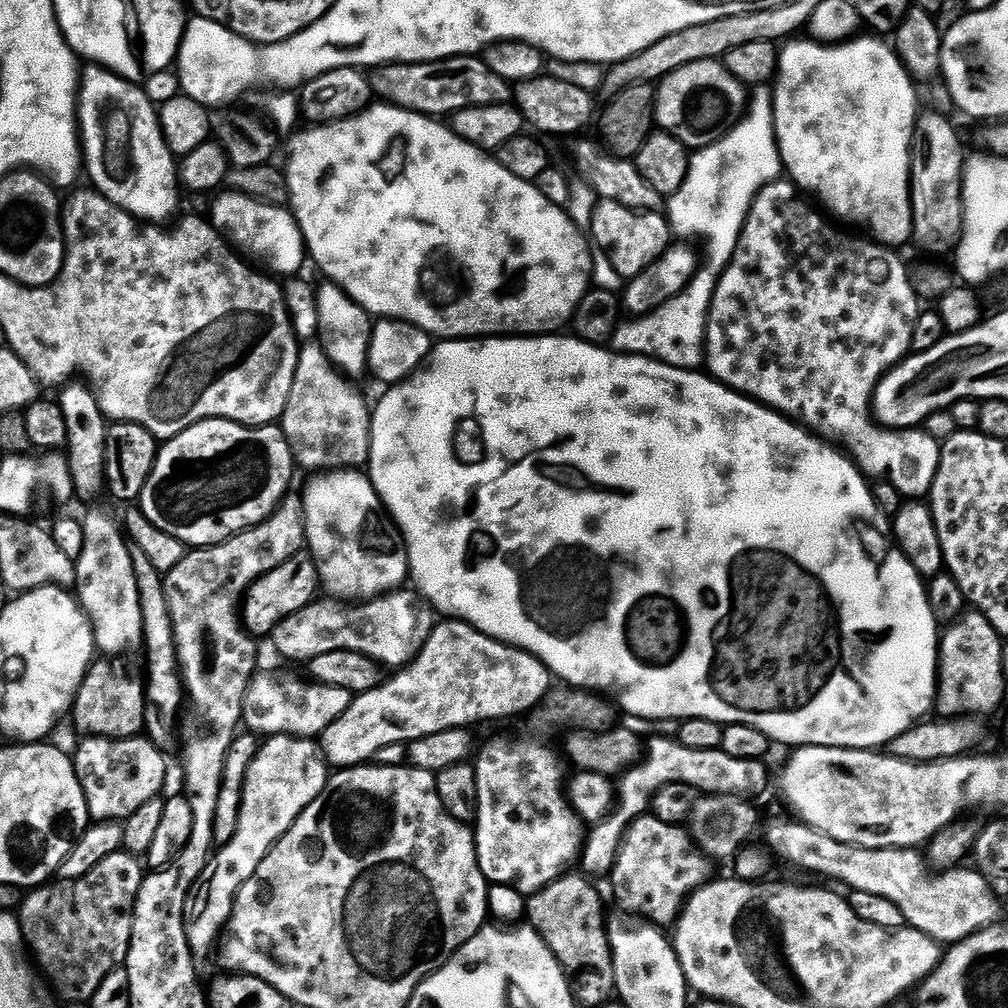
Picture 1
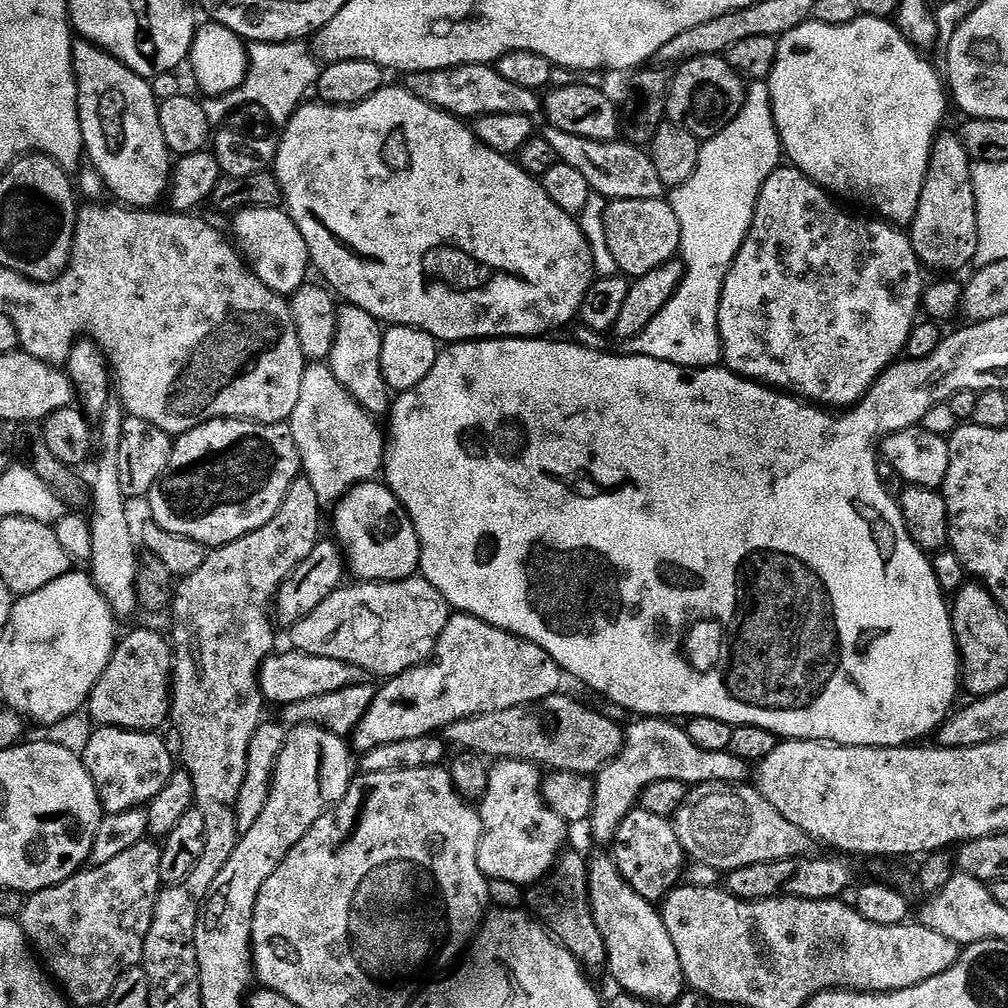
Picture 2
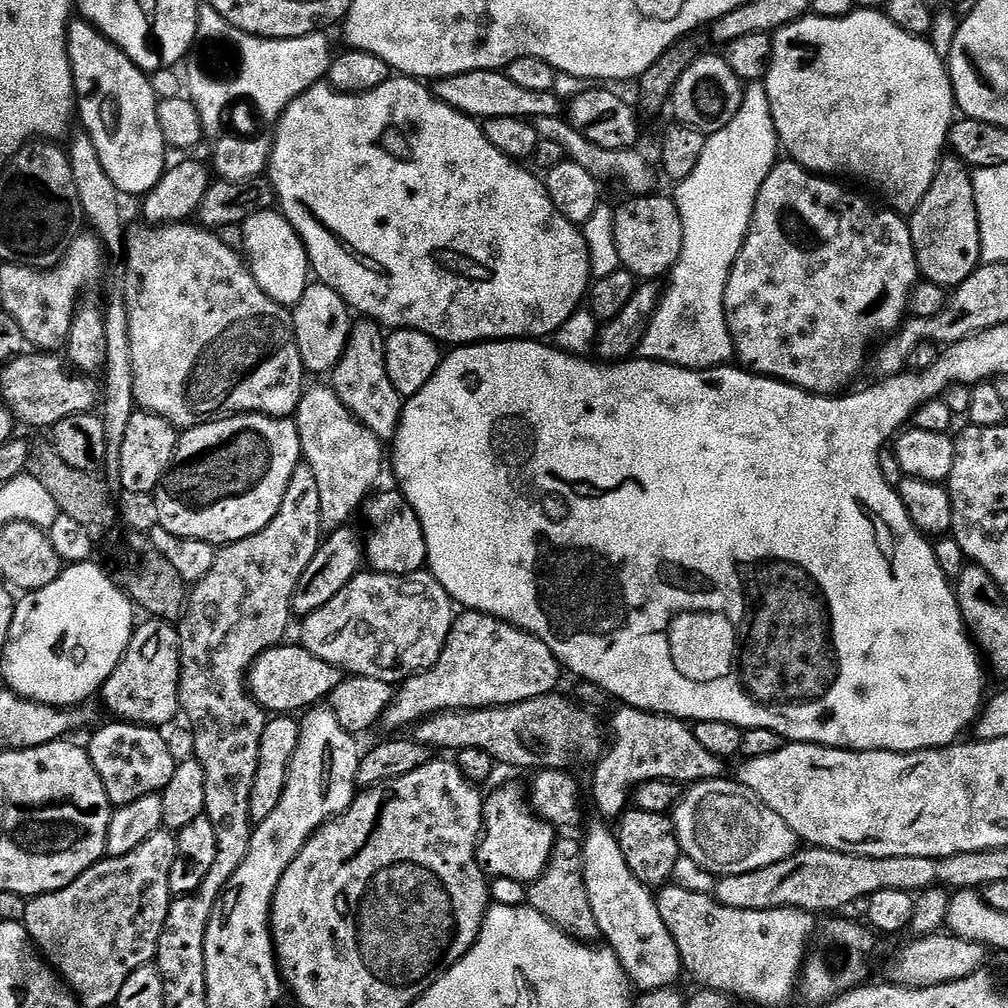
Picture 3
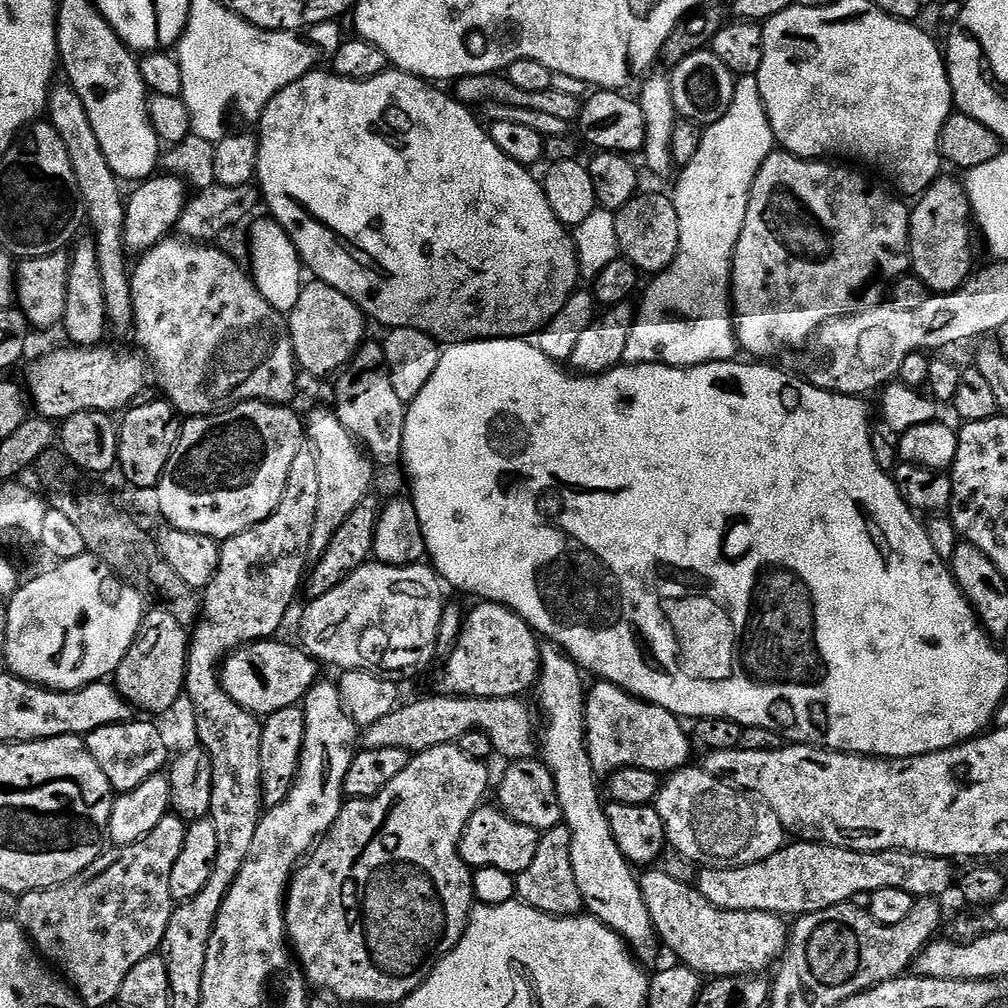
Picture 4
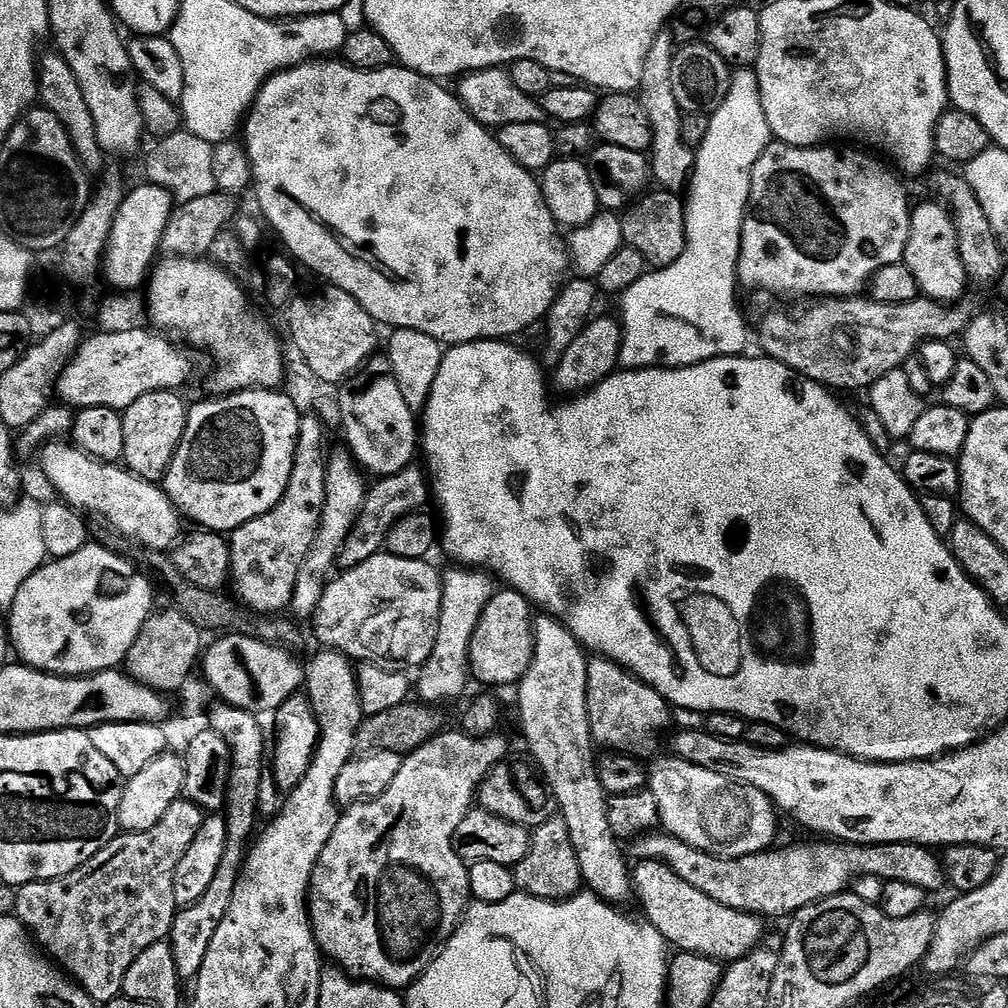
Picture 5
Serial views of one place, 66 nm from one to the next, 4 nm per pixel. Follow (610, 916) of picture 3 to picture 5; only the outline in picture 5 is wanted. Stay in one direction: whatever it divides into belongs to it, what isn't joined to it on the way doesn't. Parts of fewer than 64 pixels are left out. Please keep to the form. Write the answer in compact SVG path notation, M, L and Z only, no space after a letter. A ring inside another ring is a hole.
M544 614L535 621L536 654L527 675L518 685L520 691L520 720L524 723L524 740L532 751L531 759L538 765L550 791L559 815L566 822L570 842L576 851L581 881L591 895L613 905L620 906L627 896L633 895L630 864L621 841L610 830L608 817L609 797L604 793L598 771L598 756L592 753L594 741L588 717L588 662L589 657L580 643L566 630L566 626L552 616Z

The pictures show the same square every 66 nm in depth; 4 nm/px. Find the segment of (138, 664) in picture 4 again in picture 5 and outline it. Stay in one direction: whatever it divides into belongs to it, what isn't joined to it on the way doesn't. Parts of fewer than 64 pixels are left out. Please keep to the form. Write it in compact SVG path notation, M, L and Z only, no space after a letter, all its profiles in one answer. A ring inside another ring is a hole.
M167 606L161 610L153 611L144 629L140 631L139 638L128 652L126 671L132 679L142 686L152 688L161 694L179 693L183 682L194 676L192 667L197 667L202 656L202 644L200 648L200 636L202 629L194 626L186 614L182 614L175 606Z

